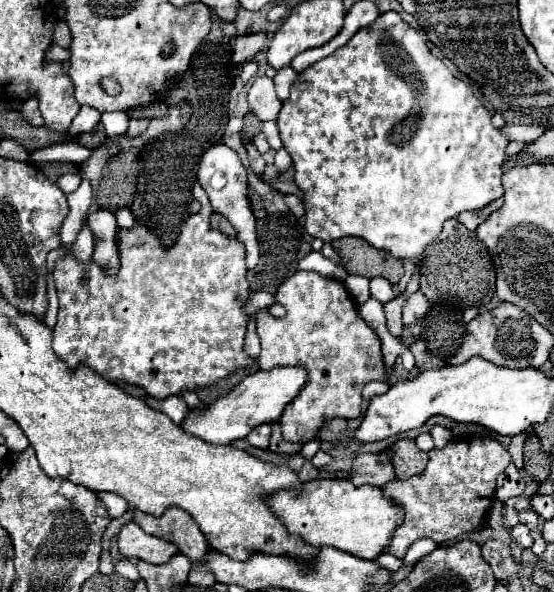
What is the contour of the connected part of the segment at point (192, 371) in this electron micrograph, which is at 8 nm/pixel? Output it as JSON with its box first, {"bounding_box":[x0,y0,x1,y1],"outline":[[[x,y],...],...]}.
{"bounding_box":[54,182,250,399],"outline":[[[195,182],[192,193],[196,200],[201,200],[202,209],[184,223],[170,249],[162,249],[160,239],[142,223],[136,223],[130,231],[122,229],[118,241],[122,265],[116,277],[106,275],[94,261],[86,265],[72,257],[56,261],[54,281],[60,309],[54,327],[54,351],[70,367],[86,363],[108,381],[134,383],[144,387],[148,395],[164,399],[168,395],[180,395],[184,389],[192,391],[212,385],[234,369],[250,363],[250,357],[242,349],[246,317],[240,311],[248,295],[244,247],[234,237],[210,229],[210,215],[214,211],[199,183]]]}

